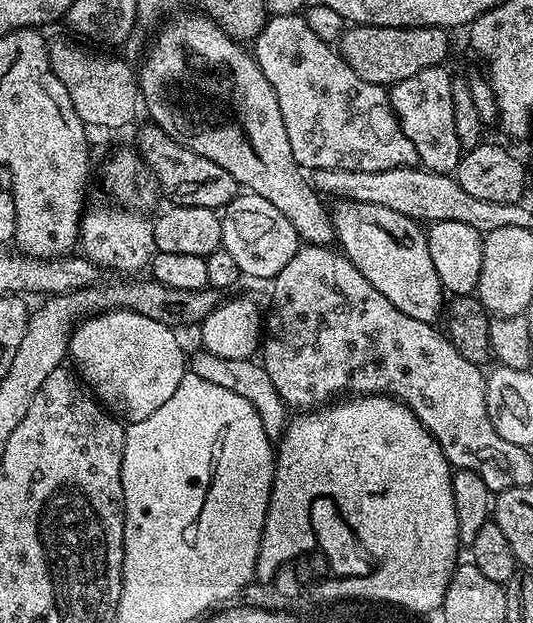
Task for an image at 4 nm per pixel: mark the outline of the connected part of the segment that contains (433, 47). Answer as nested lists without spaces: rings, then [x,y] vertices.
[[[351,25],[340,41],[342,59],[360,76],[377,86],[392,87],[424,68],[443,65],[450,54],[450,35],[441,26]]]

